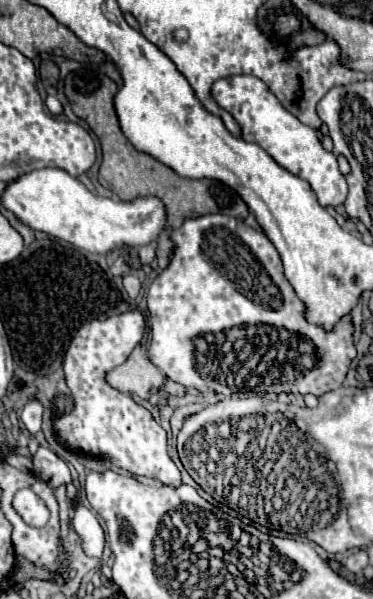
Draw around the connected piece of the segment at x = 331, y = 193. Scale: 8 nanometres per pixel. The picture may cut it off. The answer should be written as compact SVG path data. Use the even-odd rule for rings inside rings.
M246 74L222 78L212 86L212 96L218 102L218 106L222 106L236 118L236 122L242 128L242 138L264 148L284 170L310 182L324 208L336 208L346 200L348 186L346 178L338 170L336 156L324 150L324 146L318 140L318 132L302 124L294 114L290 114L260 78Z

